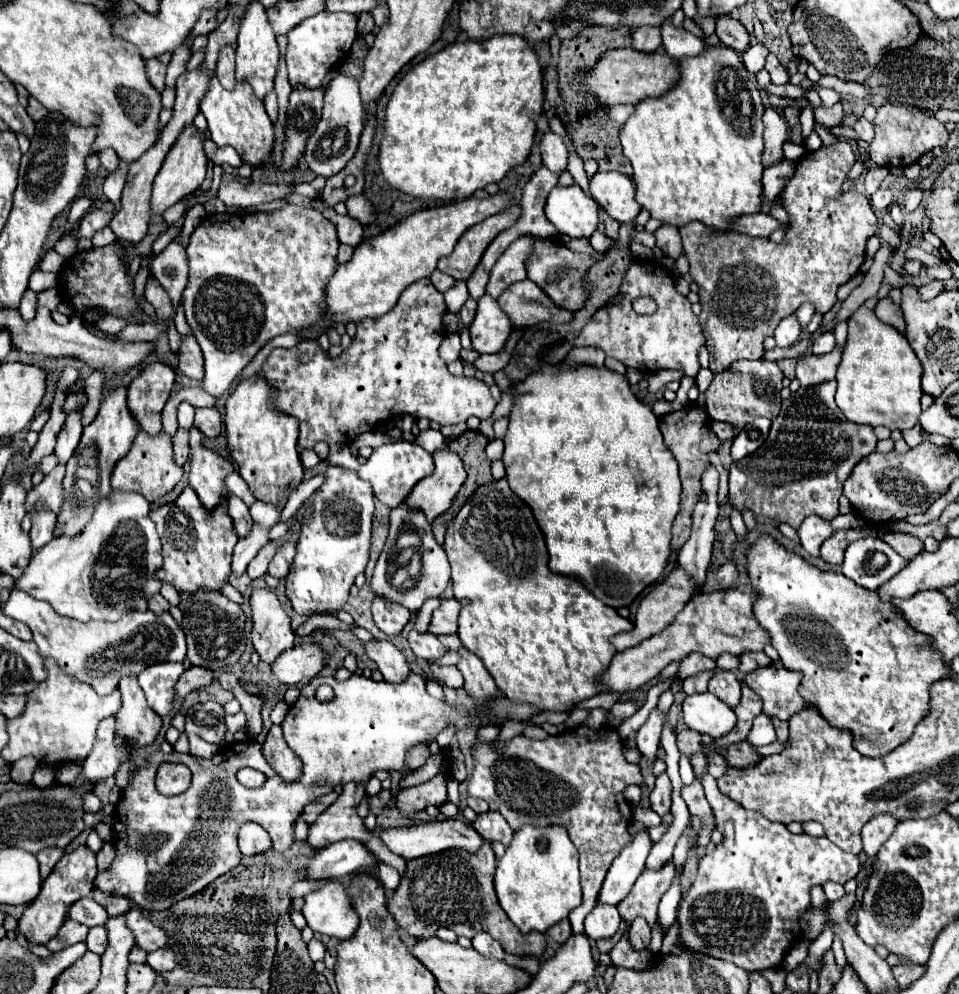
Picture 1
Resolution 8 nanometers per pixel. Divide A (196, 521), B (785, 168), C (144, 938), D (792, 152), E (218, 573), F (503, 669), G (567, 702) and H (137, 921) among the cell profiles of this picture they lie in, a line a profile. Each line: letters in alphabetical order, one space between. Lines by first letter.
A E
B
C H
D
F G

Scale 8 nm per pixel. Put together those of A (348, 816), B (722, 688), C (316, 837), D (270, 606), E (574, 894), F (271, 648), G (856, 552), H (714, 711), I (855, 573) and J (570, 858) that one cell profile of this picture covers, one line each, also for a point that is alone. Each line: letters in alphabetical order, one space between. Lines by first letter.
A C
B
D F
E J
G I
H

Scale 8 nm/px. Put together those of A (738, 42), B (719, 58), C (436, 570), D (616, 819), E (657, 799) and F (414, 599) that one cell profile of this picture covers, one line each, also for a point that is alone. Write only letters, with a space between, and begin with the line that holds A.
A
B
C F
D
E

